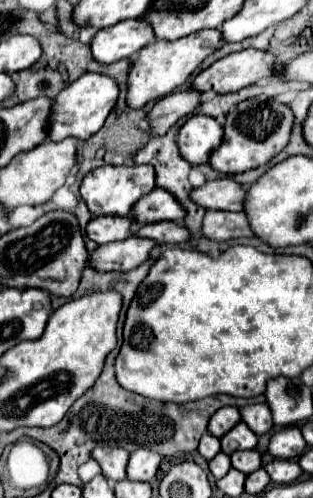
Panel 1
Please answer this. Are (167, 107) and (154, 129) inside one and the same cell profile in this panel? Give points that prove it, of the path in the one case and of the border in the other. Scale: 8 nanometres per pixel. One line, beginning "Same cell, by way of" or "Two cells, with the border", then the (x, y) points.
Same cell, by way of (152, 118)

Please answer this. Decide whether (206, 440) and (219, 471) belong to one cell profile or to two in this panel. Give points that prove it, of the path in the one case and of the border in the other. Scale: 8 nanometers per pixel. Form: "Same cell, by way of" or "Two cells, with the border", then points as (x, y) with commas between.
Two cells, with the border (209, 461), (211, 461), (211, 459), (214, 459), (217, 453), (222, 452)

